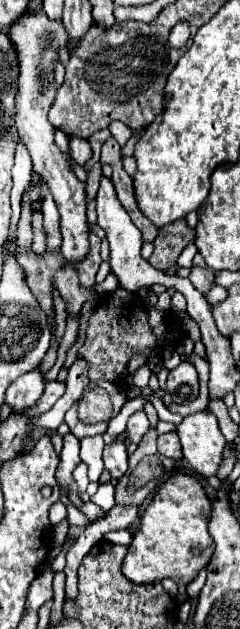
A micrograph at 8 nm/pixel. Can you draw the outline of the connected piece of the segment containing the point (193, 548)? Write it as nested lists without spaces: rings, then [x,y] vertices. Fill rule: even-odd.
[[[174,473],[158,487],[142,515],[140,527],[122,563],[124,575],[132,583],[152,583],[170,577],[176,583],[188,585],[212,559],[214,541],[208,531],[210,515],[212,503],[200,481],[186,473]]]

